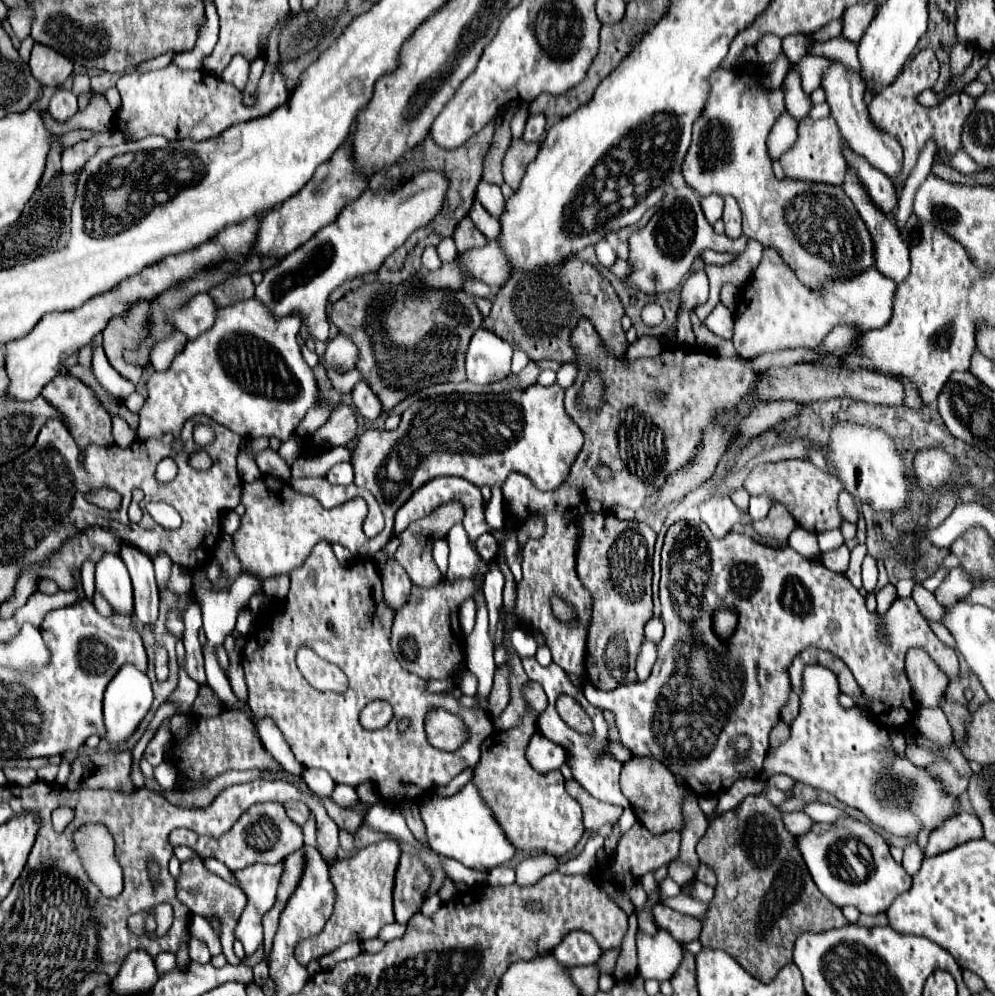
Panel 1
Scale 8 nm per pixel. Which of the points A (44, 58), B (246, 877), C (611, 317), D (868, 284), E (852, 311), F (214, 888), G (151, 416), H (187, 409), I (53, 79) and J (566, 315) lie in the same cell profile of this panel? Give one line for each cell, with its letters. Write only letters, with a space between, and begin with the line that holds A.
A I
B
C J
D E
F
G H

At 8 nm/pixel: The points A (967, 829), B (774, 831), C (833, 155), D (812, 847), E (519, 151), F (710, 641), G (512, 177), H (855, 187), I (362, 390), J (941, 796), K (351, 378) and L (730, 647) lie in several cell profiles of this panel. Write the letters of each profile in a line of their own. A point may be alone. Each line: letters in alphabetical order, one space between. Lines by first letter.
A
B
C
D
E G
F L
H
I
J
K

